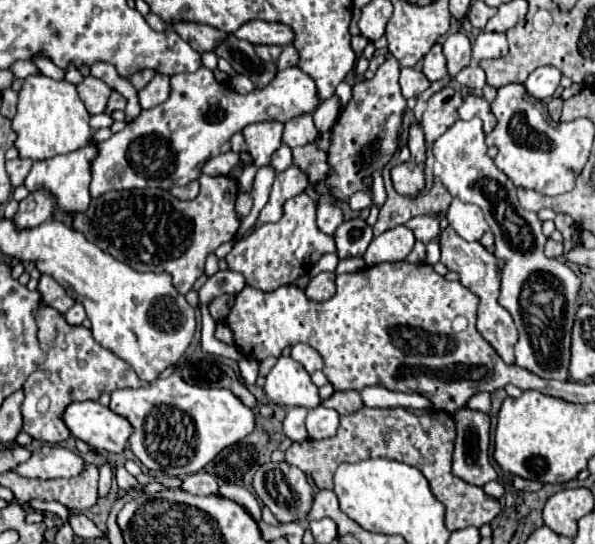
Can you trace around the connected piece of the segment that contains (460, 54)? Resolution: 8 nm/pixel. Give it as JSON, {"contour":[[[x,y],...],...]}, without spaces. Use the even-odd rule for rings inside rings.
{"contour":[[[464,32],[450,34],[444,42],[444,56],[448,60],[448,74],[456,76],[472,60],[472,46]]]}

